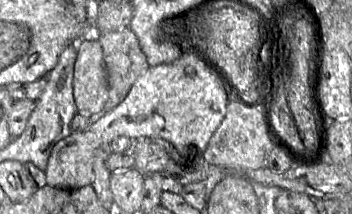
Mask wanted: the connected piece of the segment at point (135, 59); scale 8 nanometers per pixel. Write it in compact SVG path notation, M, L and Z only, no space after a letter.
M130 27L101 33L98 40L103 49L109 83L104 112L109 112L125 99L135 81L150 66Z

